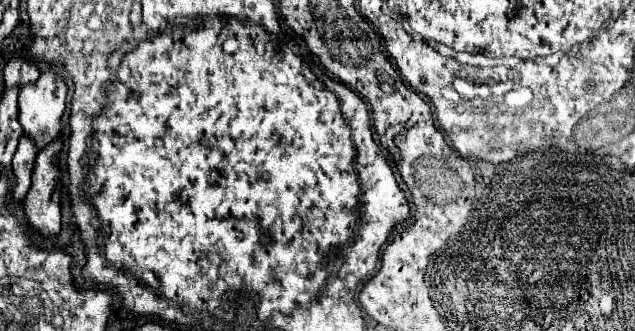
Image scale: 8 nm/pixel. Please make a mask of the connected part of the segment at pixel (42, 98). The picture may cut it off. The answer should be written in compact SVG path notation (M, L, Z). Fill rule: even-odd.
M44 71L34 85L22 87L18 95L18 105L20 105L18 119L24 129L24 137L28 137L38 151L42 151L46 145L56 141L60 135L60 119L66 109L66 93L68 87L62 81L62 77L56 75L54 71Z

